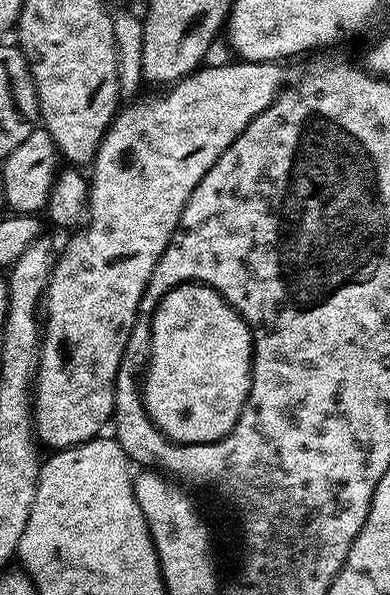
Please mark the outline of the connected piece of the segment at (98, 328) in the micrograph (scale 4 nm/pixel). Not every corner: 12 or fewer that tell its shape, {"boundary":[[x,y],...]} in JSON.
{"boundary":[[199,67],[125,105],[57,253],[32,385],[97,437],[142,295],[216,158],[287,87]]}

